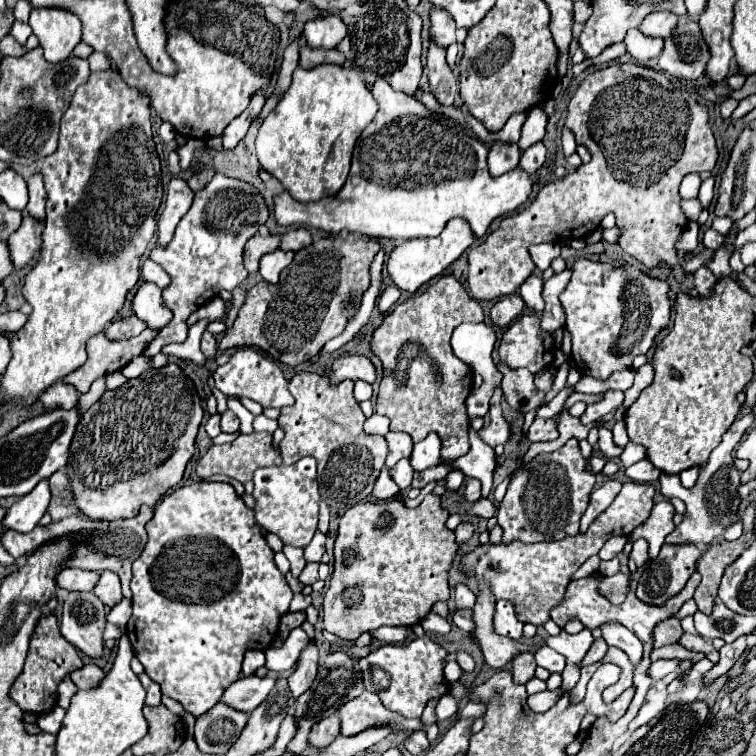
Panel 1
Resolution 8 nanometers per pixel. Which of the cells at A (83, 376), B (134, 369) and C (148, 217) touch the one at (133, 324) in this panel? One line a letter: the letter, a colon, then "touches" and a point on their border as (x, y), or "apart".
A: touches (123, 339)
B: apart
C: touches (109, 324)

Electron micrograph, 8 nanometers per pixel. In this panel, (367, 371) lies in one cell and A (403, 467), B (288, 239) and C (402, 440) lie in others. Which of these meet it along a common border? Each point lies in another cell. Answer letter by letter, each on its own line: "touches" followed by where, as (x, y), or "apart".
A: apart
B: apart
C: apart

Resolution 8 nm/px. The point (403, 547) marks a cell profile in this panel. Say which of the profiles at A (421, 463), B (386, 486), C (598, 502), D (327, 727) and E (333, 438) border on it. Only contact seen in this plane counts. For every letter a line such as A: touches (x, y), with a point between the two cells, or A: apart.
A: apart
B: touches (388, 499)
C: apart
D: apart
E: touches (353, 505)

